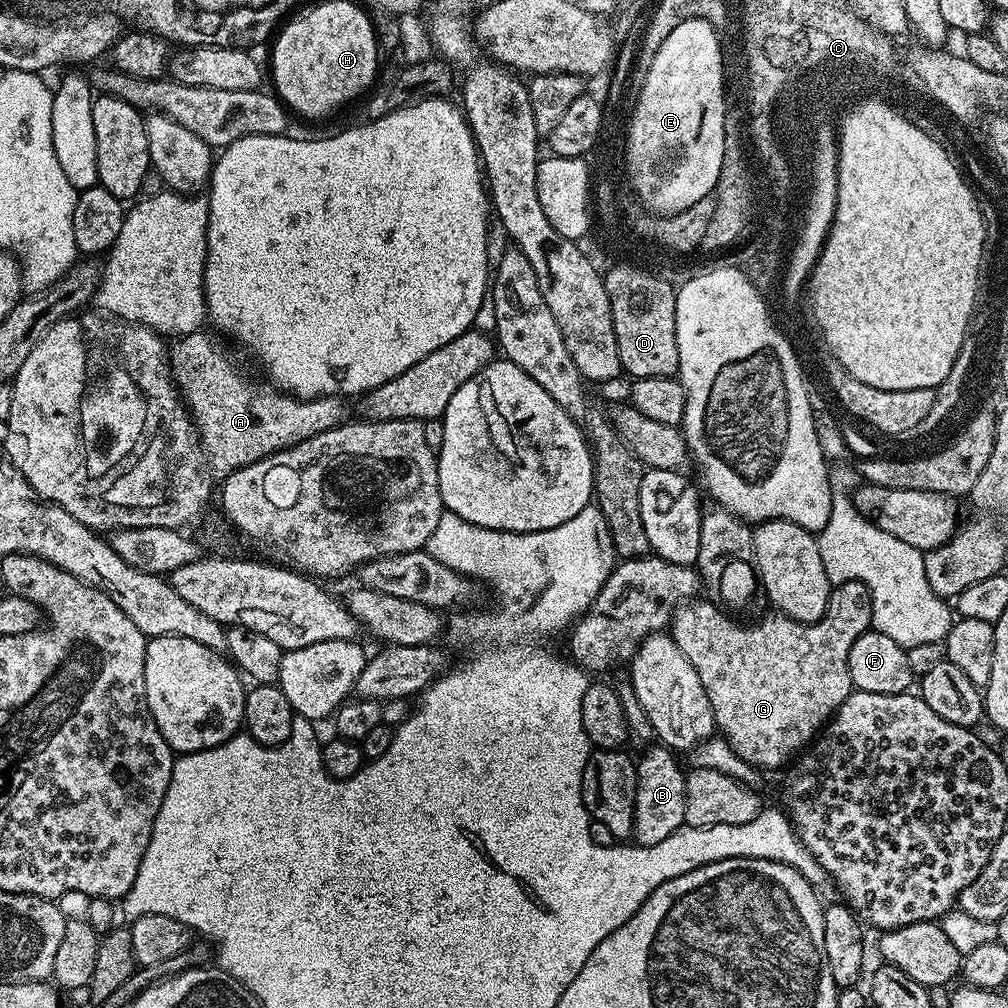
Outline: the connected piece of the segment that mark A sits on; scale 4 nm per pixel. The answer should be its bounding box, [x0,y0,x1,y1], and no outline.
[170,334,354,478]

